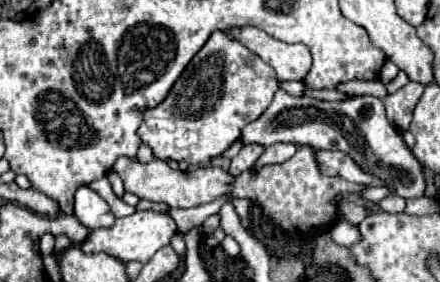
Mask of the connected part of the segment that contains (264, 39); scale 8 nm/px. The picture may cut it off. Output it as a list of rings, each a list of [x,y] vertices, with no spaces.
[[[234,26],[224,30],[224,34],[230,40],[242,42],[266,64],[270,64],[276,70],[280,82],[304,80],[304,76],[310,72],[310,52],[304,44],[286,44],[252,26]]]

